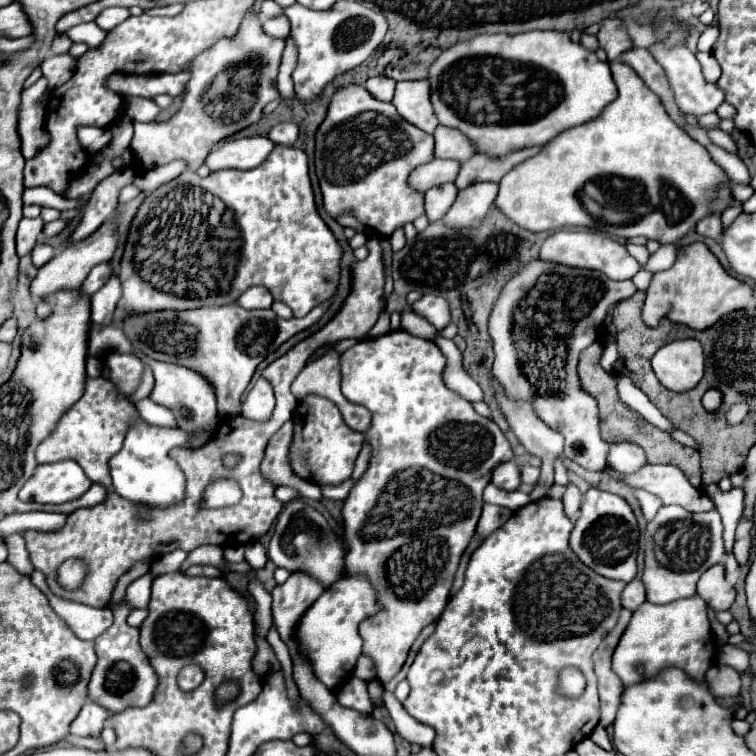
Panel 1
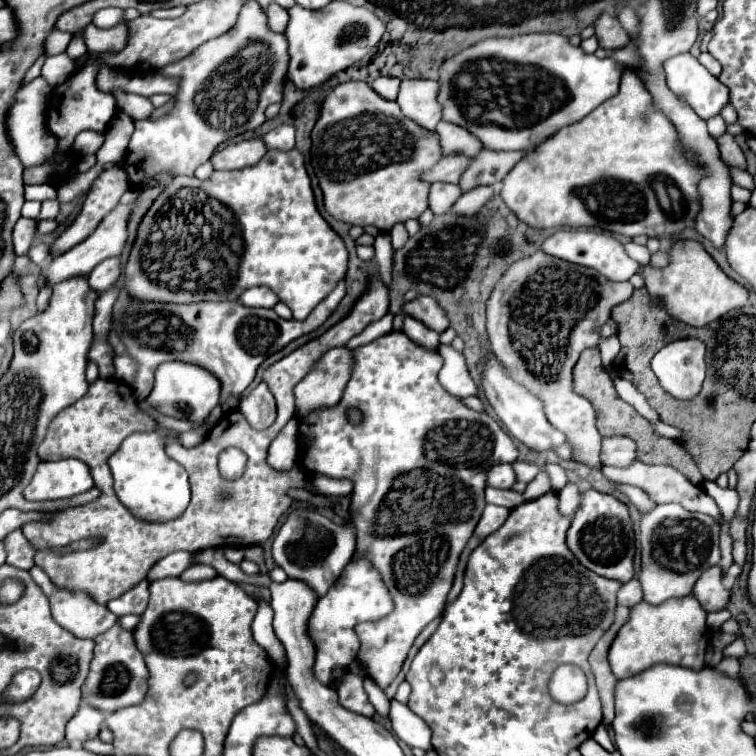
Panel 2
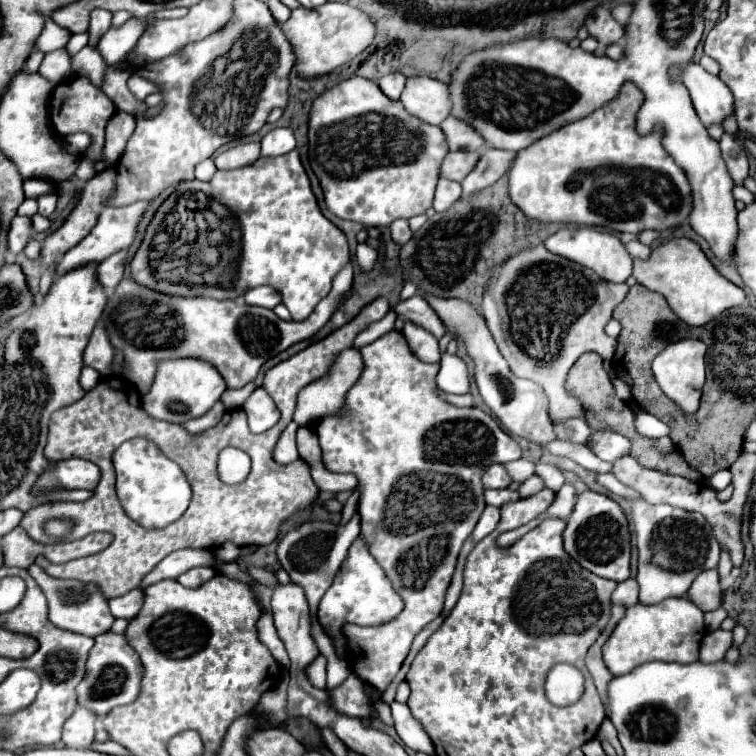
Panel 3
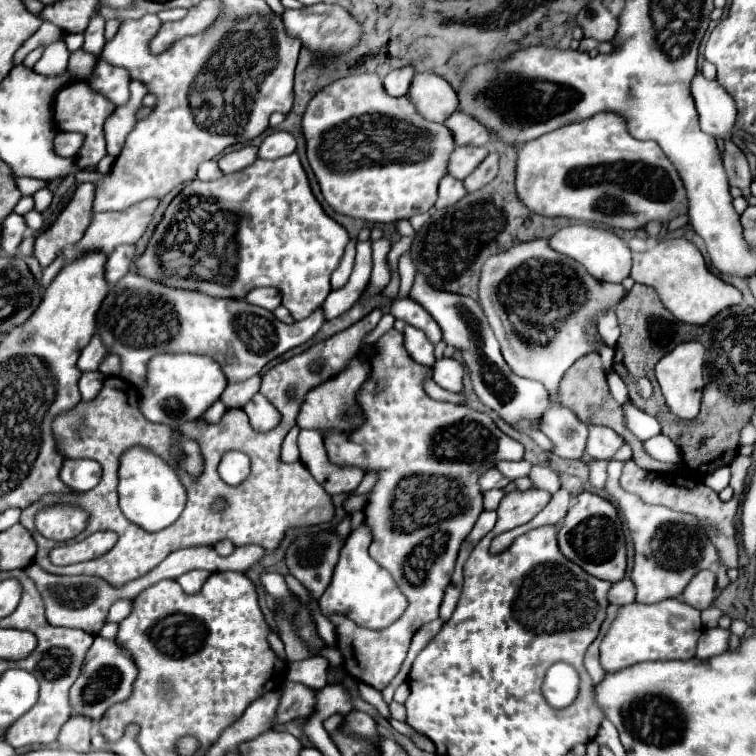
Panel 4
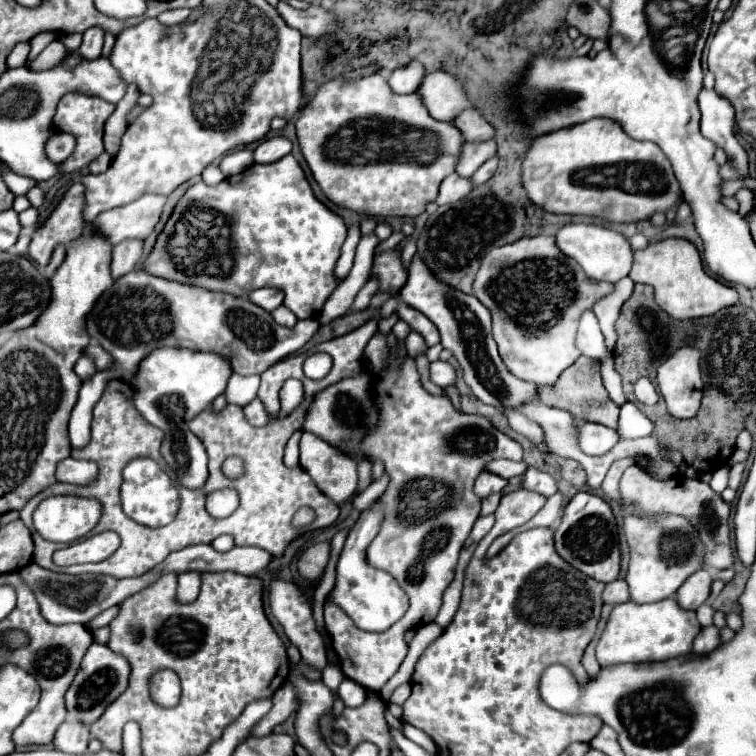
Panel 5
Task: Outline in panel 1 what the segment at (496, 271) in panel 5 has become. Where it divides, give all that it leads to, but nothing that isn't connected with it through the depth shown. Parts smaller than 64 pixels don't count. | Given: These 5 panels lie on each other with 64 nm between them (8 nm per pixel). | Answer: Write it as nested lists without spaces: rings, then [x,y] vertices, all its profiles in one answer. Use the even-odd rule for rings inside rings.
[[[532,260],[504,286],[490,314],[490,336],[494,340],[494,354],[496,354],[494,376],[502,380],[502,384],[506,386],[506,394],[510,394],[510,398],[522,398],[526,402],[532,402],[538,418],[542,418],[546,426],[558,430],[564,436],[566,440],[564,456],[574,460],[586,470],[601,471],[605,468],[609,444],[600,435],[596,400],[580,386],[580,378],[576,374],[578,354],[596,340],[598,336],[596,328],[598,324],[604,322],[610,306],[620,302],[622,298],[630,298],[634,292],[636,286],[632,280],[616,282],[596,270],[568,268],[560,264]],[[644,466],[636,474],[608,472],[616,480],[624,480],[634,488],[642,488],[650,494],[660,496],[663,505],[678,504],[690,513],[705,512],[714,507],[713,501],[701,490],[692,486],[680,468],[668,466]]]

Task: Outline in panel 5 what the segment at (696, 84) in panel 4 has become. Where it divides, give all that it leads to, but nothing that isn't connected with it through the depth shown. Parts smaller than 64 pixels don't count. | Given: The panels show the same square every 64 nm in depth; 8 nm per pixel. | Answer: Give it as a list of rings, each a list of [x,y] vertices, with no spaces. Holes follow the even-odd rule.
[[[702,88],[698,96],[698,106],[702,112],[700,132],[710,138],[716,146],[724,148],[728,160],[746,176],[748,174],[748,158],[746,150],[738,144],[734,136],[734,108],[728,98],[716,94],[714,88]]]

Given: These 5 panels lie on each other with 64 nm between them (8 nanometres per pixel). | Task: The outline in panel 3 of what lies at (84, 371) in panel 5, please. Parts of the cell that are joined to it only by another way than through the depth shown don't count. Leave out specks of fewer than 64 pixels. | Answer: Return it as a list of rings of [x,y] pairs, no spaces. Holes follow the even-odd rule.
[[[96,324],[90,342],[84,352],[84,366],[92,366],[102,376],[112,374],[112,360],[114,360],[114,348],[110,346],[110,338],[106,334],[104,324]]]

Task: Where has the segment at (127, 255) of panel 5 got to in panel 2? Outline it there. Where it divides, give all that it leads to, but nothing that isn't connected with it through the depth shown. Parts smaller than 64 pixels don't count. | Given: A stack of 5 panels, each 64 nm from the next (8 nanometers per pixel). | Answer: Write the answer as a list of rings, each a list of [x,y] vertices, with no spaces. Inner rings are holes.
[[[108,258],[88,274],[88,284],[92,290],[102,292],[102,290],[108,290],[118,278],[120,278],[120,260]]]

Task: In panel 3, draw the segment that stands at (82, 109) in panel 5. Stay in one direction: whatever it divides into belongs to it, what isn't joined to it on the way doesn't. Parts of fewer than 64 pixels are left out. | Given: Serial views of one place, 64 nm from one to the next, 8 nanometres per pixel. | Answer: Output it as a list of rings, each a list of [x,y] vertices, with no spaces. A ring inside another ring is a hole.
[[[76,76],[54,88],[50,118],[52,118],[52,126],[58,132],[58,136],[70,136],[76,132],[104,132],[114,112],[116,112],[114,102],[102,90],[98,90],[88,80],[88,76]]]

